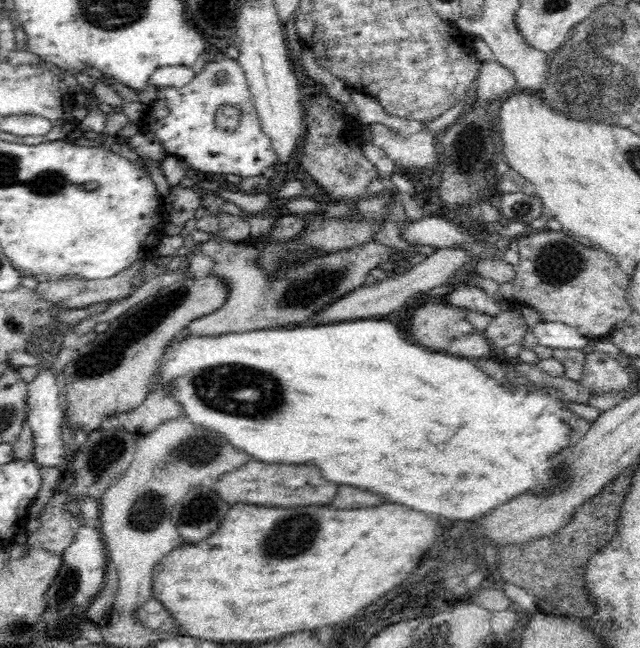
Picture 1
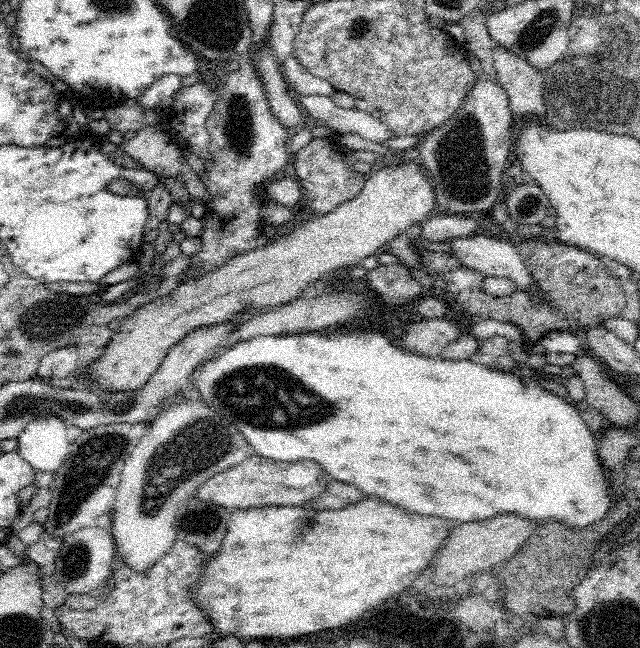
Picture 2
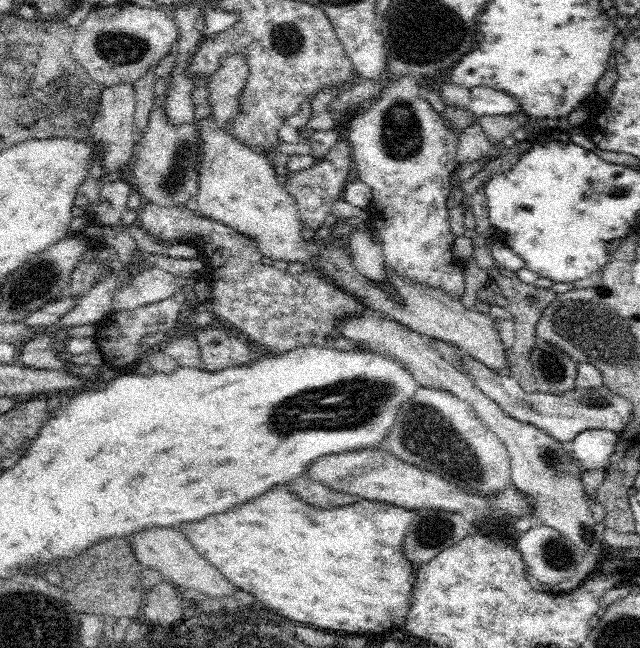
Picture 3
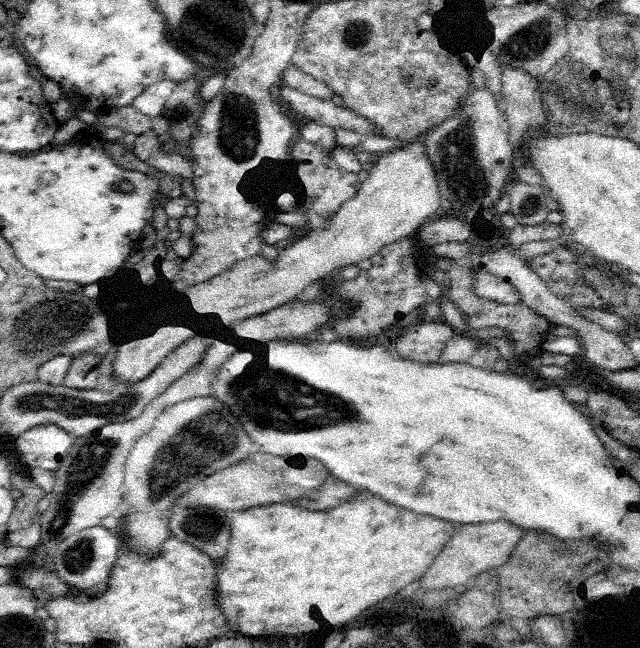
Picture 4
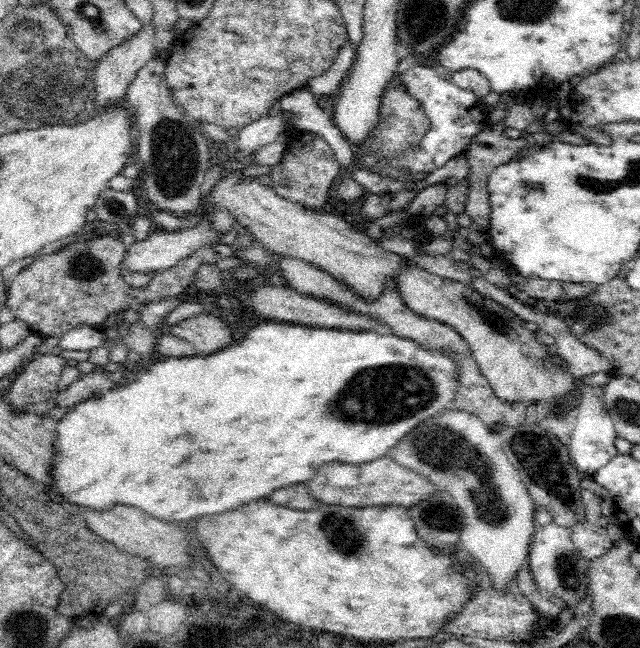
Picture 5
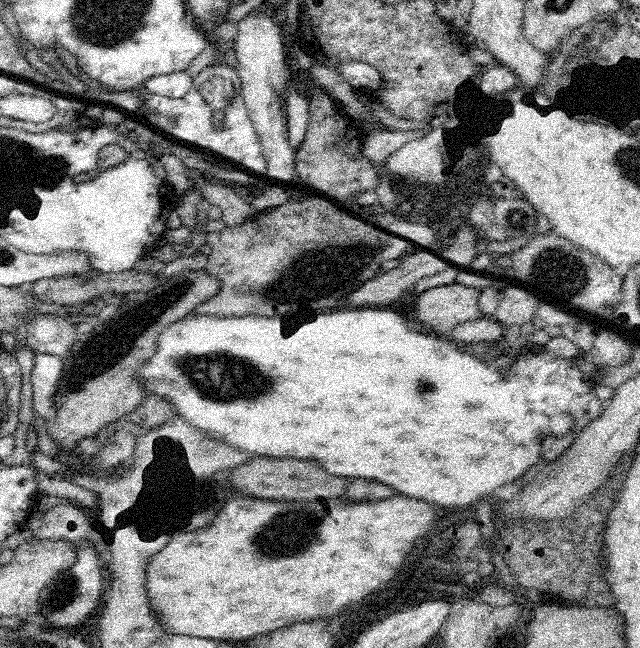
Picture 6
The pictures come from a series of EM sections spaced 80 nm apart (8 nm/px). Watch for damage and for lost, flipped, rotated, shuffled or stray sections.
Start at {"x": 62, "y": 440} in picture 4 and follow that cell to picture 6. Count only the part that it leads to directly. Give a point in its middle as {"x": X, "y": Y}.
{"x": 48, "y": 369}

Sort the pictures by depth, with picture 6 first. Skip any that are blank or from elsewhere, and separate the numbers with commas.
6, 1, 5, 2, 4, 3

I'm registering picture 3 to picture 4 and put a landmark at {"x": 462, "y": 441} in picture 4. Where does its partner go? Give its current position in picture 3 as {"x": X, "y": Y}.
{"x": 177, "y": 441}

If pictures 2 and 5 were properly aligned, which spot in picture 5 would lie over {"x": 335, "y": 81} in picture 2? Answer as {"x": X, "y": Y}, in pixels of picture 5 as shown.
{"x": 304, "y": 81}

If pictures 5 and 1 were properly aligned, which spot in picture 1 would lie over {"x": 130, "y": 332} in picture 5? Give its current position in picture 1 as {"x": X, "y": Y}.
{"x": 509, "y": 332}

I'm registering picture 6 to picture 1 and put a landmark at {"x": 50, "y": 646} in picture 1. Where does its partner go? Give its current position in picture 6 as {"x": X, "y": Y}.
{"x": 51, "y": 644}

